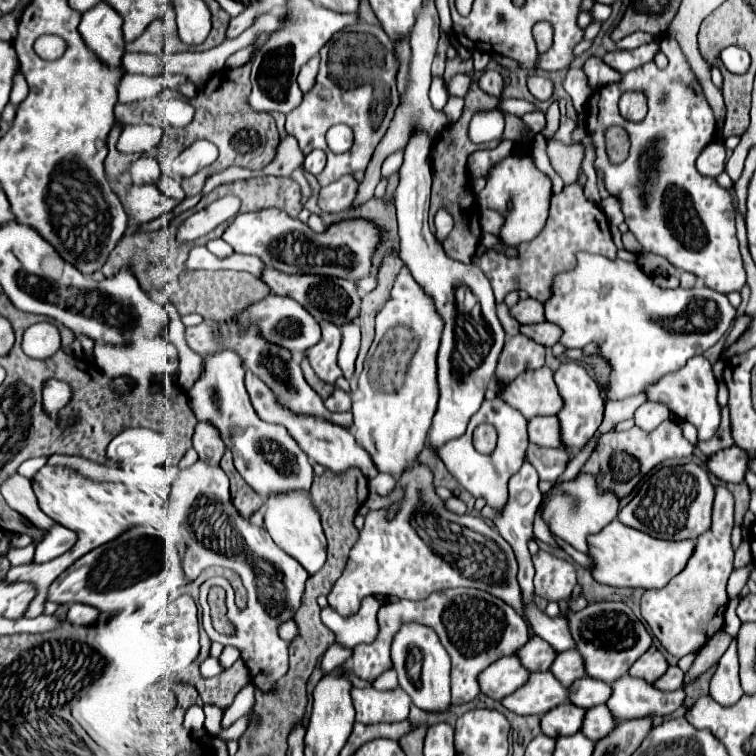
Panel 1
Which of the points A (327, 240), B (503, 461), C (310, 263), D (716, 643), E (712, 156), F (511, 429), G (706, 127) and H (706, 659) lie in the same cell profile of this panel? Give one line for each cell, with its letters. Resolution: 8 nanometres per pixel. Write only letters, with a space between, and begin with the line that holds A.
A C
B F
D H
E
G

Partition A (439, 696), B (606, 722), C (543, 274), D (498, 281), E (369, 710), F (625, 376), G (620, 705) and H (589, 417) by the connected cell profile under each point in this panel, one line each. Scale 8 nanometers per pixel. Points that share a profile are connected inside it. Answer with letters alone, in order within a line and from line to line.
A
B
C D
E
F
G
H

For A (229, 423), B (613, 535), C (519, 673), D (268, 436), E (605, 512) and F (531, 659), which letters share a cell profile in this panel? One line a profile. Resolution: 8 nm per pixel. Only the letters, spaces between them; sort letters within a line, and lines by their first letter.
A D
B
C
E
F

